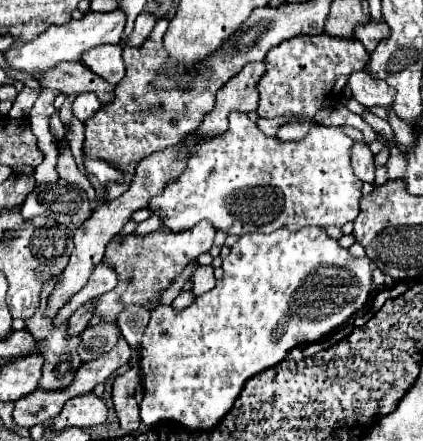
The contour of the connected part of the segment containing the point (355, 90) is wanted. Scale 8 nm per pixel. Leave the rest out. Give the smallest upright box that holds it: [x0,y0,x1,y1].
[348,69,396,109]

